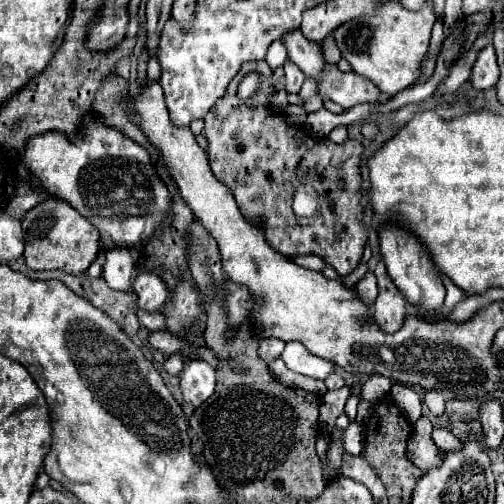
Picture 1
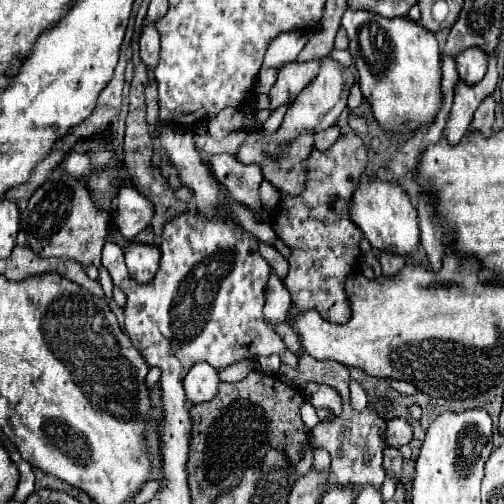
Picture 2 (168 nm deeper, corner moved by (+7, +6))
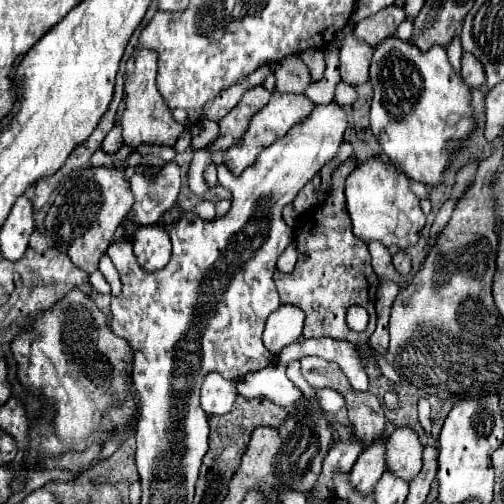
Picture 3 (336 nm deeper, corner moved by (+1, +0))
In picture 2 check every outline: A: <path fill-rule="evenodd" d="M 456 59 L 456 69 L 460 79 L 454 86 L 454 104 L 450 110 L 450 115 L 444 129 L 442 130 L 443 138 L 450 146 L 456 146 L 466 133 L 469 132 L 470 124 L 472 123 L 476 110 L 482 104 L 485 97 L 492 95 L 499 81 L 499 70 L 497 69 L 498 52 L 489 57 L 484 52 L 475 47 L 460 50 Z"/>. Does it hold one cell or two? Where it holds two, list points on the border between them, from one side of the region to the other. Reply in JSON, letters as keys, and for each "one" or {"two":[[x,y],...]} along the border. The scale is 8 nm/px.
{"A":{"two":[[489,57],[487,59],[486,72],[479,82],[470,84],[462,79],[459,80]]}}

